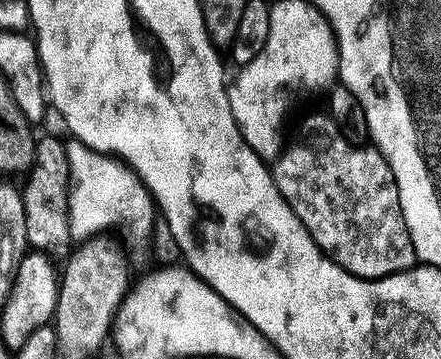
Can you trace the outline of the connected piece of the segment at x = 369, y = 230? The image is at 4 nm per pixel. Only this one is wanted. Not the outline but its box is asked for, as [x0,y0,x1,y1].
[271,113,417,280]

